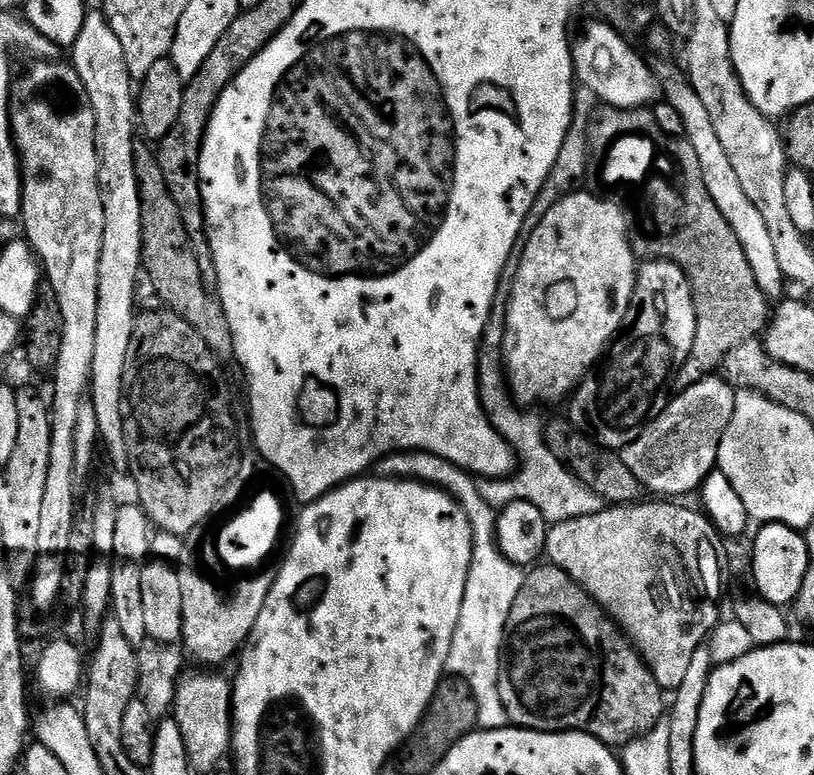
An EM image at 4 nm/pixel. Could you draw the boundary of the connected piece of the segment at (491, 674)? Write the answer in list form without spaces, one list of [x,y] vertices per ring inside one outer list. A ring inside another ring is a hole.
[[[391,452],[376,461],[374,472],[381,480],[403,478],[442,488],[460,503],[466,514],[472,527],[472,561],[446,668],[451,675],[459,676],[470,686],[478,702],[478,725],[481,729],[509,727],[506,706],[502,706],[502,694],[498,694],[500,650],[504,646],[506,618],[510,618],[510,606],[514,606],[514,598],[518,598],[518,590],[522,590],[526,572],[521,565],[506,559],[496,545],[497,513],[484,501],[477,481],[469,473],[432,452]]]

